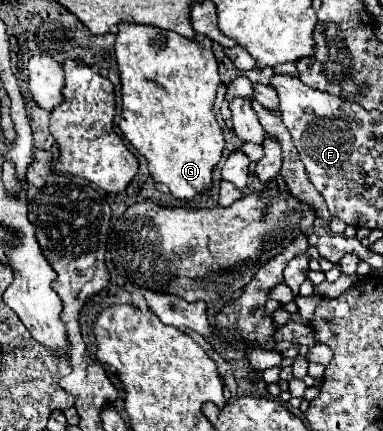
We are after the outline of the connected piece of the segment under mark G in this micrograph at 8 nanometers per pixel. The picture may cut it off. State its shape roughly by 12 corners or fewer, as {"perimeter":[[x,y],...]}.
{"perimeter":[[119,24],[119,128],[173,198],[225,146],[211,40]]}

